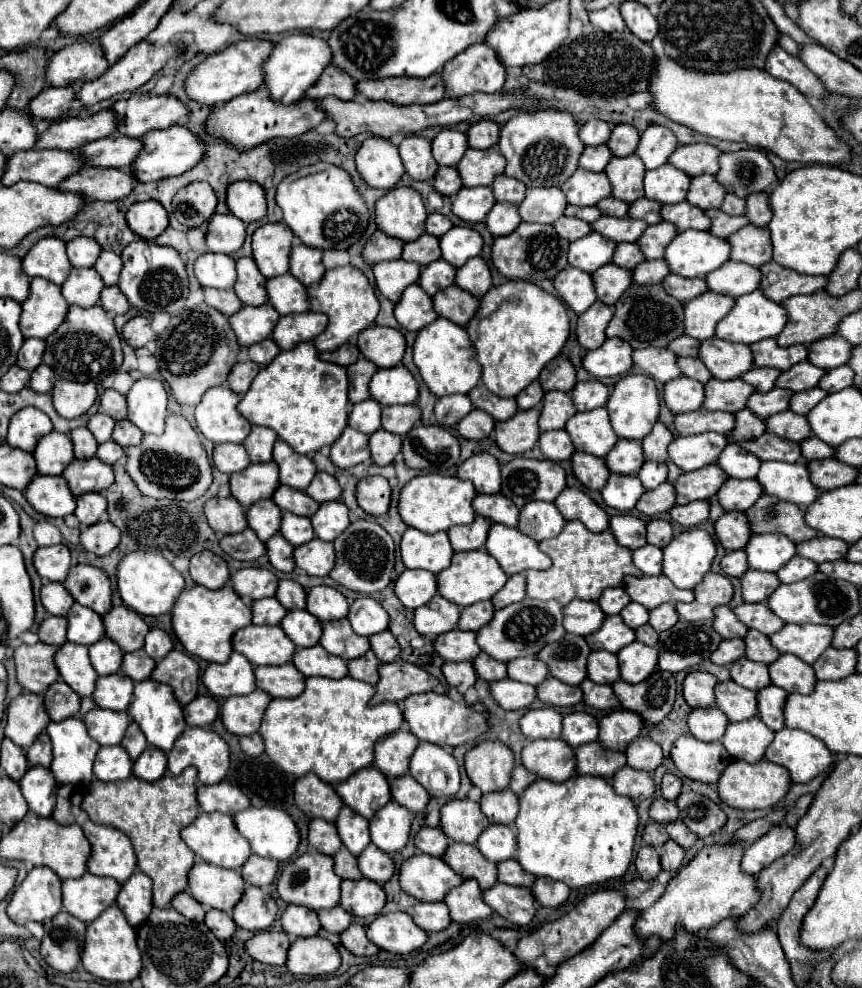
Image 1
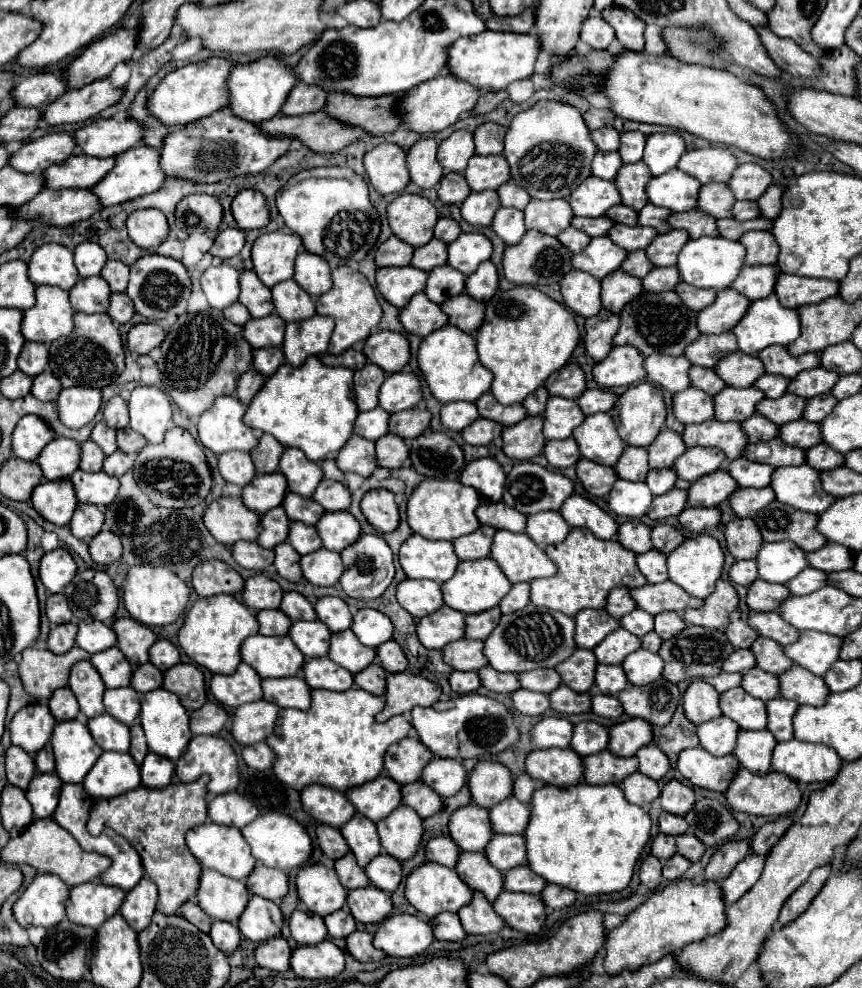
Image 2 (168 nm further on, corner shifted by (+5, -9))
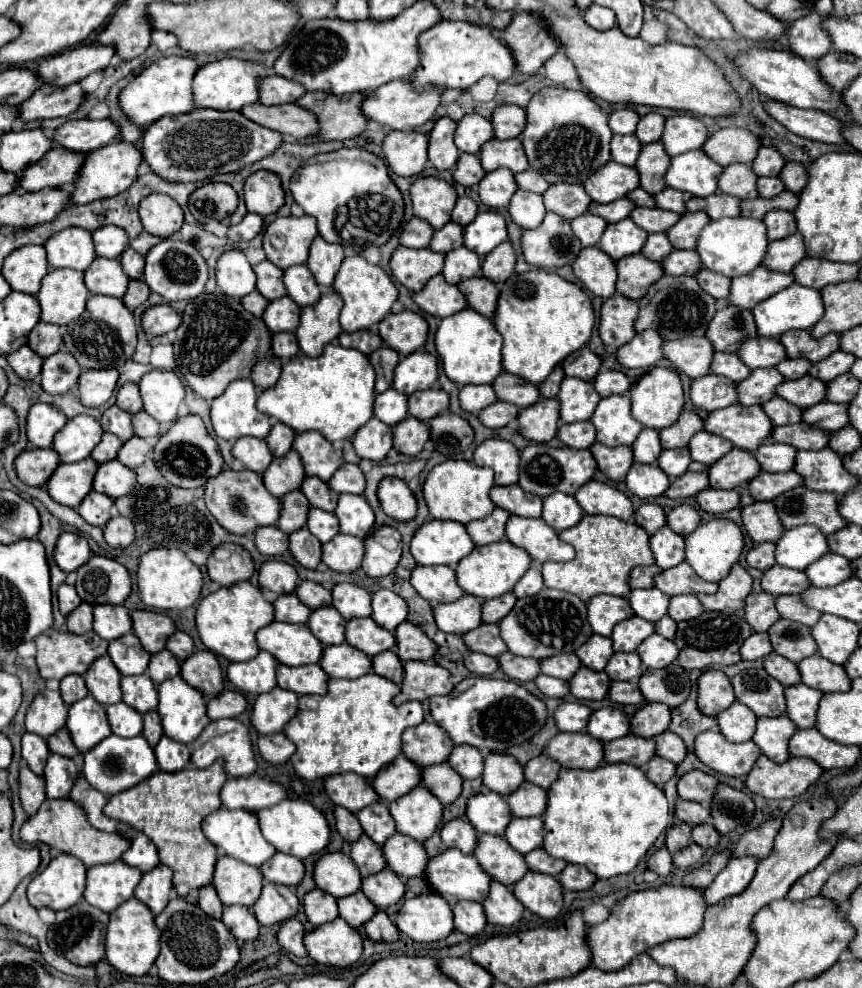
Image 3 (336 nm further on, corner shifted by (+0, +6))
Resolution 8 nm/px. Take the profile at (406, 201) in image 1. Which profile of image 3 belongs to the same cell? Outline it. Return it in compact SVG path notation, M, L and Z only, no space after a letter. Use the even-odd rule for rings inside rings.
M418 178L410 188L412 210L416 218L426 220L432 228L442 228L450 220L456 204L456 190L440 178Z

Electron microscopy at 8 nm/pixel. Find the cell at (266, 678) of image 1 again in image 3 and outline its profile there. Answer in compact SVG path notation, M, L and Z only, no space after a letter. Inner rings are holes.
M278 664L276 680L280 688L292 690L296 694L326 694L328 676L318 664L308 666L282 666Z

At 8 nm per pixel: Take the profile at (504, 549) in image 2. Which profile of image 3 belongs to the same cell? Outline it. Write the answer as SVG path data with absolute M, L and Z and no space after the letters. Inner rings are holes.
M510 516L506 524L506 538L528 552L534 562L548 562L548 560L570 560L574 558L574 548L568 546L558 538L556 530L550 530L542 518L522 518ZM554 556L568 556L568 558L554 558Z

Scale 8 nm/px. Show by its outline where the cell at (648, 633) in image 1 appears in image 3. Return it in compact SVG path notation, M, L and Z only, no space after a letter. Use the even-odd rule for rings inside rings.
M664 616L664 618L660 618L656 624L654 624L654 628L656 628L656 632L658 634L662 634L664 638L674 638L674 632L676 632L676 622L670 618L670 616Z

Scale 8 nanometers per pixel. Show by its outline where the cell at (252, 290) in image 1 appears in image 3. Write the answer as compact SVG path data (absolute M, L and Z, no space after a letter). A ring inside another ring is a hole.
M262 260L260 264L254 266L256 272L256 290L266 298L266 300L276 300L286 296L286 288L282 284L282 270L274 264L270 264L268 260Z

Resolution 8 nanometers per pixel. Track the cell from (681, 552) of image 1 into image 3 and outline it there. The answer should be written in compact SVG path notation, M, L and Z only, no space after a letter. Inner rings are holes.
M714 518L708 522L702 522L690 536L686 536L686 562L694 568L694 572L708 580L708 582L720 582L734 562L738 562L744 548L744 536L742 530L732 522L724 518Z

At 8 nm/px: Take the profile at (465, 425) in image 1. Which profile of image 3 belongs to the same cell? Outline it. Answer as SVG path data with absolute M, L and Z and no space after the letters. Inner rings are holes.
M494 402L488 408L484 408L478 414L478 420L488 426L488 428L504 428L510 420L514 420L518 416L518 408L514 404L508 402Z

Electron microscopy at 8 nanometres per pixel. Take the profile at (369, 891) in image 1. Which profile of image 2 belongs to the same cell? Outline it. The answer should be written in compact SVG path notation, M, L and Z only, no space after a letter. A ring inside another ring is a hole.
M369 885L365 889L349 891L347 903L349 903L351 915L359 923L381 923L389 917L391 909L393 909L389 893L373 887L373 885Z

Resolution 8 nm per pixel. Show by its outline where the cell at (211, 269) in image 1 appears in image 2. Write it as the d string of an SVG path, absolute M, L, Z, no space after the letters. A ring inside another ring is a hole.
M227 263L209 267L201 277L201 287L211 307L225 309L239 301L239 271Z

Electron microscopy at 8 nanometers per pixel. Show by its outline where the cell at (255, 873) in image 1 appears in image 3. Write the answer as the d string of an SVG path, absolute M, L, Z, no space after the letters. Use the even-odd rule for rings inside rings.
M276 852L270 860L266 860L260 866L260 872L262 872L264 880L270 880L274 884L286 884L286 886L294 888L304 876L304 864L296 856Z

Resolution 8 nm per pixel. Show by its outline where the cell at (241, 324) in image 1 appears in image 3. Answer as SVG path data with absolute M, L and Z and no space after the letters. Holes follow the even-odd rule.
M288 296L276 298L270 302L262 314L262 320L270 328L270 332L294 332L300 324L300 306L294 304Z

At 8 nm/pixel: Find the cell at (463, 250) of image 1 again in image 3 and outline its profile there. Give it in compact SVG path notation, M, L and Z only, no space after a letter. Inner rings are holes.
M480 212L468 226L464 226L464 246L480 258L506 242L506 238L506 222L498 212Z

